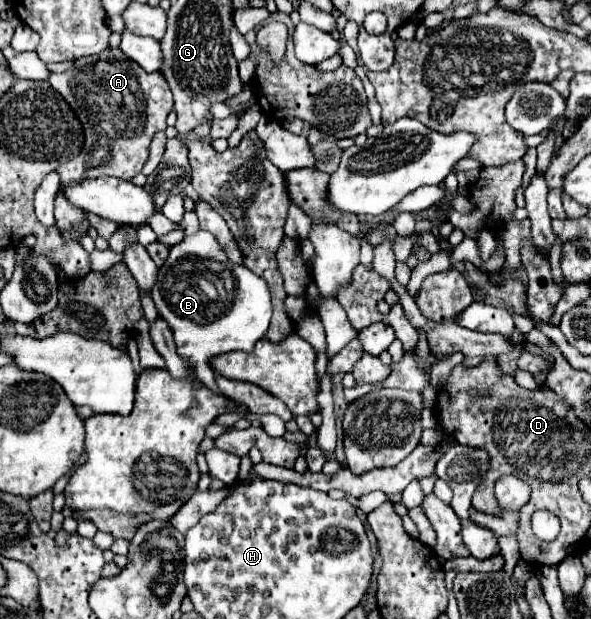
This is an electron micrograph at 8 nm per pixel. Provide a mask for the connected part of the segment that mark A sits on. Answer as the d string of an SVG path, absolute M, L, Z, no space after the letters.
M107 49L99 55L75 59L73 67L63 73L51 73L49 83L75 111L85 137L81 153L57 169L61 183L83 179L83 175L133 179L141 173L149 157L149 143L157 131L167 127L165 119L173 109L171 89L161 83L159 73L147 73L123 51Z

